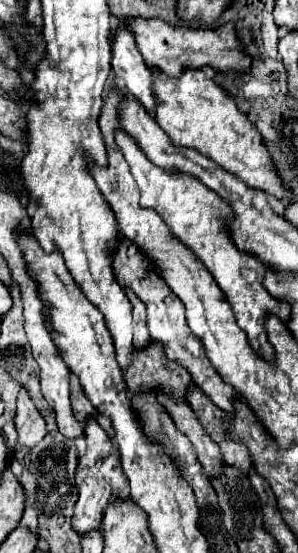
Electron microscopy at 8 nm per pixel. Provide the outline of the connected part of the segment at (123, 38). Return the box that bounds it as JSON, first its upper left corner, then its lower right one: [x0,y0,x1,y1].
[111,24,155,112]

